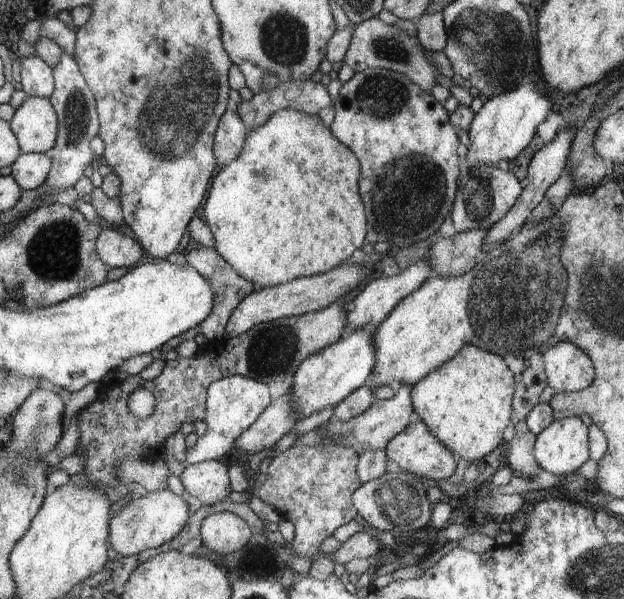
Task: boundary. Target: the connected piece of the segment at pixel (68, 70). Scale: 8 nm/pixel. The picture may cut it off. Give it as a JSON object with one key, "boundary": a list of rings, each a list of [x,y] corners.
{"boundary":[[[63,49],[54,68],[54,78],[55,92],[49,100],[54,103],[55,112],[58,114],[59,131],[55,147],[46,152],[46,156],[51,158],[51,173],[44,186],[45,191],[66,191],[84,177],[84,169],[88,164],[96,166],[90,140],[98,136],[101,126],[95,96],[75,58],[68,56]]]}

